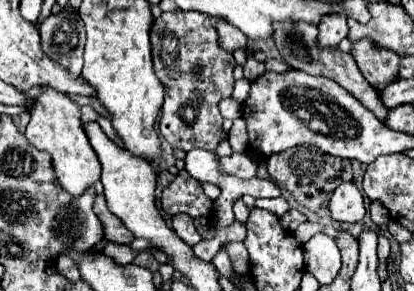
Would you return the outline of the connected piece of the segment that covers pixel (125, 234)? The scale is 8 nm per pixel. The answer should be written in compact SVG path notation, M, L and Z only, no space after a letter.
M96 196L94 212L96 212L98 220L100 220L102 226L104 226L104 240L106 240L106 242L112 242L112 244L130 244L130 242L134 240L134 234L122 224L122 220L116 218L116 216L108 210L104 196Z

